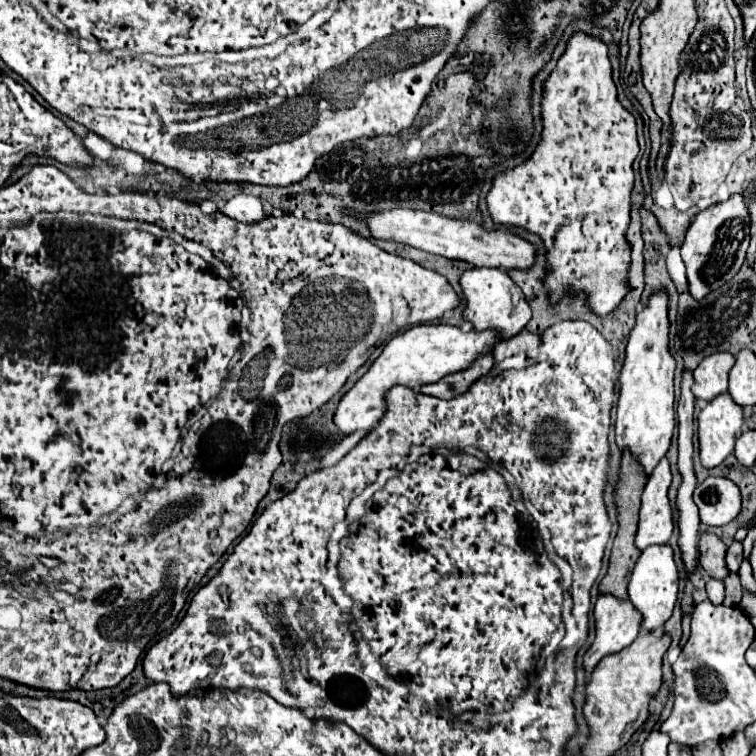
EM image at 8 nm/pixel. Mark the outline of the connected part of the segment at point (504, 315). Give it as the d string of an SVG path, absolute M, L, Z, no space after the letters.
M468 269L462 275L462 291L464 297L468 299L468 307L464 309L464 319L470 321L474 325L474 329L484 331L484 329L496 329L500 333L504 333L504 339L510 339L512 335L520 333L526 323L532 317L530 305L526 303L526 299L522 297L516 305L512 301L512 289L514 283L508 277L506 271L502 269Z

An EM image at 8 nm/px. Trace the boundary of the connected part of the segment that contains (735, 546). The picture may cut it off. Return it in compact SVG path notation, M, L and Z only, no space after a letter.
M732 543L726 551L726 567L730 573L736 573L742 563L742 543Z

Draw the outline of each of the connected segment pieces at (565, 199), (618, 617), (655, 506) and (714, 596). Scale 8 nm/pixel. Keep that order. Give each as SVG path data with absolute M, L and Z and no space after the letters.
M576 33L568 41L564 55L544 87L542 119L542 141L532 157L494 179L488 193L490 215L494 223L514 223L544 239L550 267L550 275L544 283L550 289L550 301L556 303L562 299L564 285L572 285L574 291L586 291L590 309L596 315L608 315L628 293L630 245L626 241L626 229L630 223L630 193L634 185L632 163L638 155L638 139L634 117L616 99L608 49L600 39Z
M600 595L594 605L596 639L584 653L582 667L592 673L602 657L620 653L640 633L640 615L630 601L616 601L616 597Z
M660 461L652 471L644 491L642 491L642 507L640 507L640 521L636 533L636 547L644 551L650 545L666 545L674 523L672 523L672 507L668 503L668 487L672 475L668 461Z
M708 579L706 581L706 593L714 605L720 605L724 601L724 583L718 579Z

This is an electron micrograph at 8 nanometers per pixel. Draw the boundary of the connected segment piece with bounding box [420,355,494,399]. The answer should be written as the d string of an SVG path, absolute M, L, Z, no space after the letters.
M484 355L470 369L466 369L464 373L452 373L448 377L440 379L438 383L422 385L420 393L432 395L432 397L438 397L438 399L454 399L458 395L464 395L470 389L470 385L474 381L478 381L482 375L490 373L492 367L494 367L494 357L492 355Z

